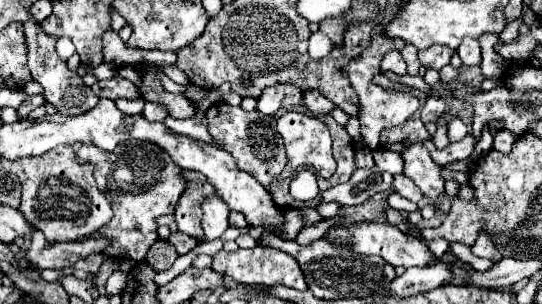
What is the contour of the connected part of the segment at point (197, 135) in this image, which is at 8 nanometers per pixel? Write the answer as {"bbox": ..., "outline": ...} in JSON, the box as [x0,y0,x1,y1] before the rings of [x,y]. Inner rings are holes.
{"bbox":[165,111,215,145],"outline":[[[197,111],[193,117],[189,119],[171,119],[167,117],[165,119],[165,125],[175,131],[175,133],[181,133],[181,135],[187,135],[191,139],[197,139],[197,141],[205,141],[205,143],[211,143],[215,145],[215,141],[211,139],[211,135],[207,133],[207,119],[205,119],[205,113]]]}

